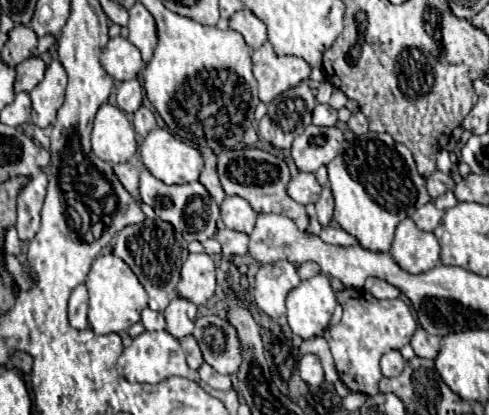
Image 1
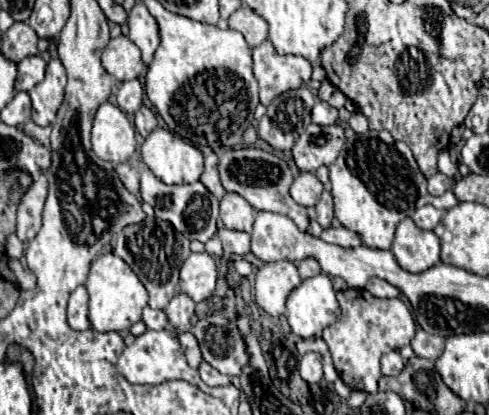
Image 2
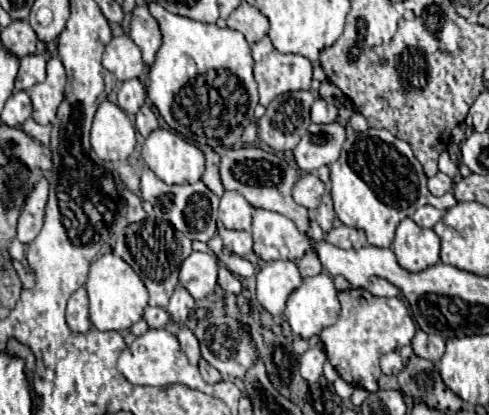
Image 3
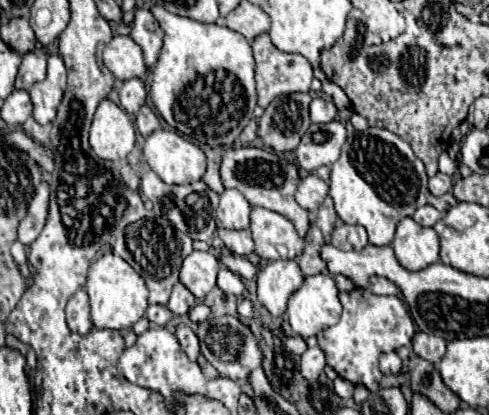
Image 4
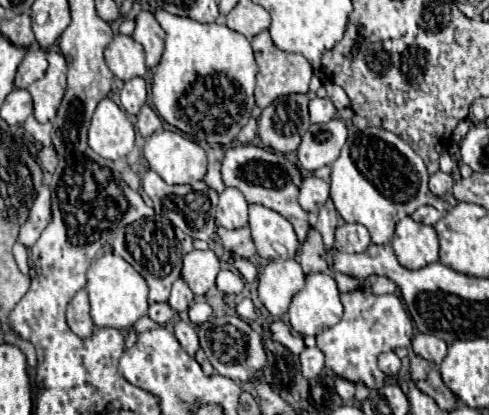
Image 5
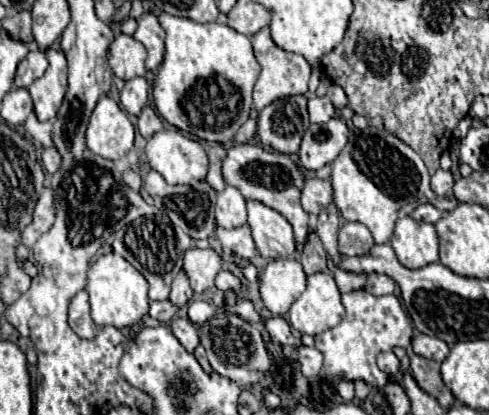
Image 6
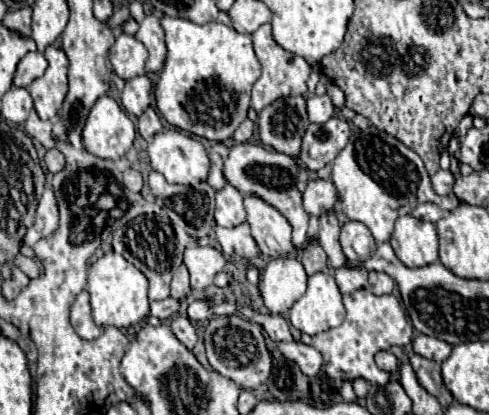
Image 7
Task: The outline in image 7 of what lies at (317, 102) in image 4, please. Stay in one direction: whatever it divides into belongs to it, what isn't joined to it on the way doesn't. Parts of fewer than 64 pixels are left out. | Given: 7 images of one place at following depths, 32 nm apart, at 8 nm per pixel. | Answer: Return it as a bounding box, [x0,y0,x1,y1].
[306,94,334,124]

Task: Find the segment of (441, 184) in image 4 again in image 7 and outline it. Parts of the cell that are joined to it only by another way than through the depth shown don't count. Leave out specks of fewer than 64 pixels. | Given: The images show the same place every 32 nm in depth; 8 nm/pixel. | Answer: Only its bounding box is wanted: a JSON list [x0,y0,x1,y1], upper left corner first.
[432,170,454,196]

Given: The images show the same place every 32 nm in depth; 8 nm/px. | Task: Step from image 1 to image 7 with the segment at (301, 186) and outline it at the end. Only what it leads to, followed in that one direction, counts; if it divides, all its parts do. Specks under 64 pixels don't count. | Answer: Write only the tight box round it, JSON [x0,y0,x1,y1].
[302,178,338,216]

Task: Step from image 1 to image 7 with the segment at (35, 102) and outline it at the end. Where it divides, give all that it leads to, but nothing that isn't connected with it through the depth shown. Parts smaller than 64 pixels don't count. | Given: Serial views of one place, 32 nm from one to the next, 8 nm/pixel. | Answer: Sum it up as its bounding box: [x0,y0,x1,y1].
[26,46,68,120]

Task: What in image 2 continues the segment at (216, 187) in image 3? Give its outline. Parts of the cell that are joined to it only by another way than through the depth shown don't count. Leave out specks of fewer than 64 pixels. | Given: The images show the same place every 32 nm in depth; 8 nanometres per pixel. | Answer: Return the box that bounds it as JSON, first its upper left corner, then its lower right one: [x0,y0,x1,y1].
[200,146,224,200]

